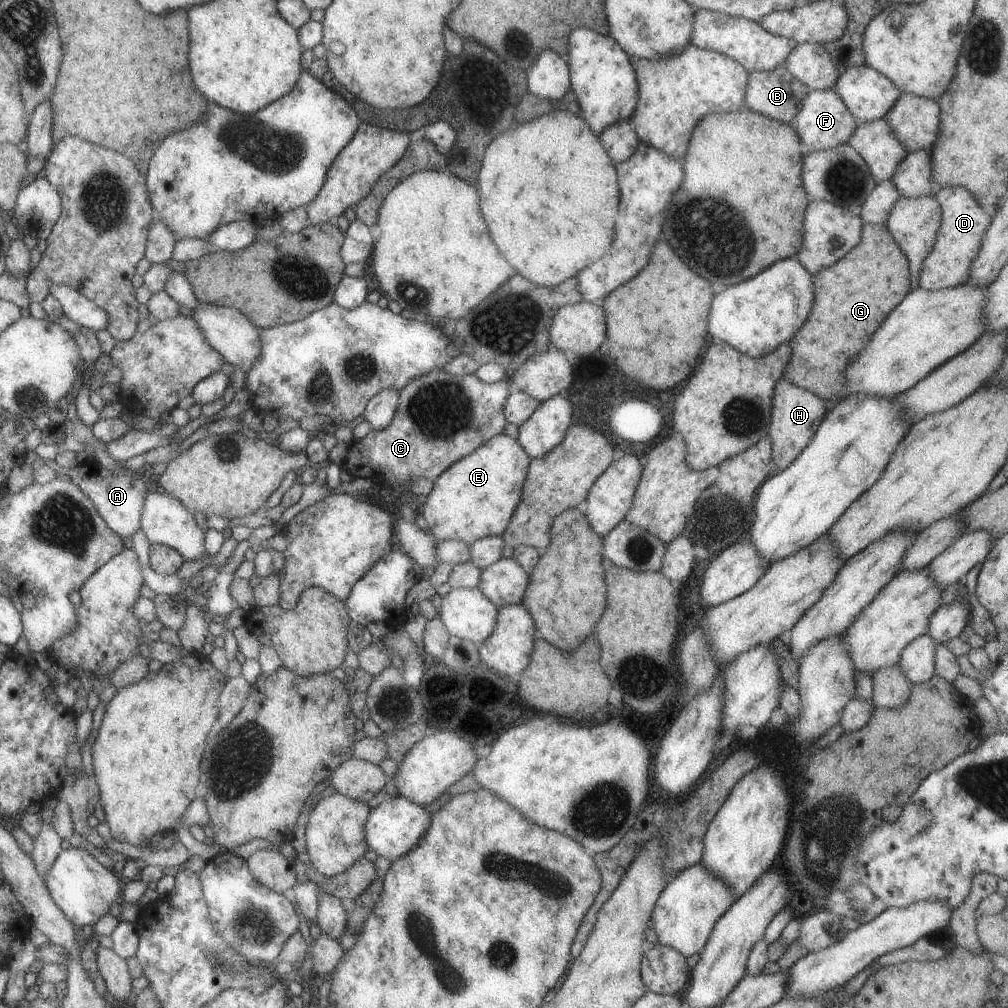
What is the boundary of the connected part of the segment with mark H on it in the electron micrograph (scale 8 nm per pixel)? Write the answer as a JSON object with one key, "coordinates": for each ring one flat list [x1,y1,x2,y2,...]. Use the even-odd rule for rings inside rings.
{"coordinates":[[784,378,778,379,774,387,771,423,769,426,769,435,773,440,773,461,778,471,788,468,806,448,806,445,810,444,827,411,824,400,813,392,792,384]]}

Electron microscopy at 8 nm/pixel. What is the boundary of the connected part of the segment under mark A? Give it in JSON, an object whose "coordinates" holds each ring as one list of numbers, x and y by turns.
{"coordinates":[[84,460,76,466,66,470,69,478,82,492,90,497,100,516,106,521,108,528,130,541,133,534,141,530,141,516,145,507,145,500,149,493,144,480,136,478,136,471,125,467,125,462,113,471,102,467,96,460]]}

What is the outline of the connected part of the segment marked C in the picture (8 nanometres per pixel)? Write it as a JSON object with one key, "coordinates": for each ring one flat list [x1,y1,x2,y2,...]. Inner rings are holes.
{"coordinates":[[444,368,430,371,399,392,394,418,385,429,371,430,364,438,351,441,341,466,355,478,371,478,403,493,407,491,403,482,408,479,434,481,451,464,504,433,508,423,505,404,512,390,510,379,487,383,475,374,455,375]]}

